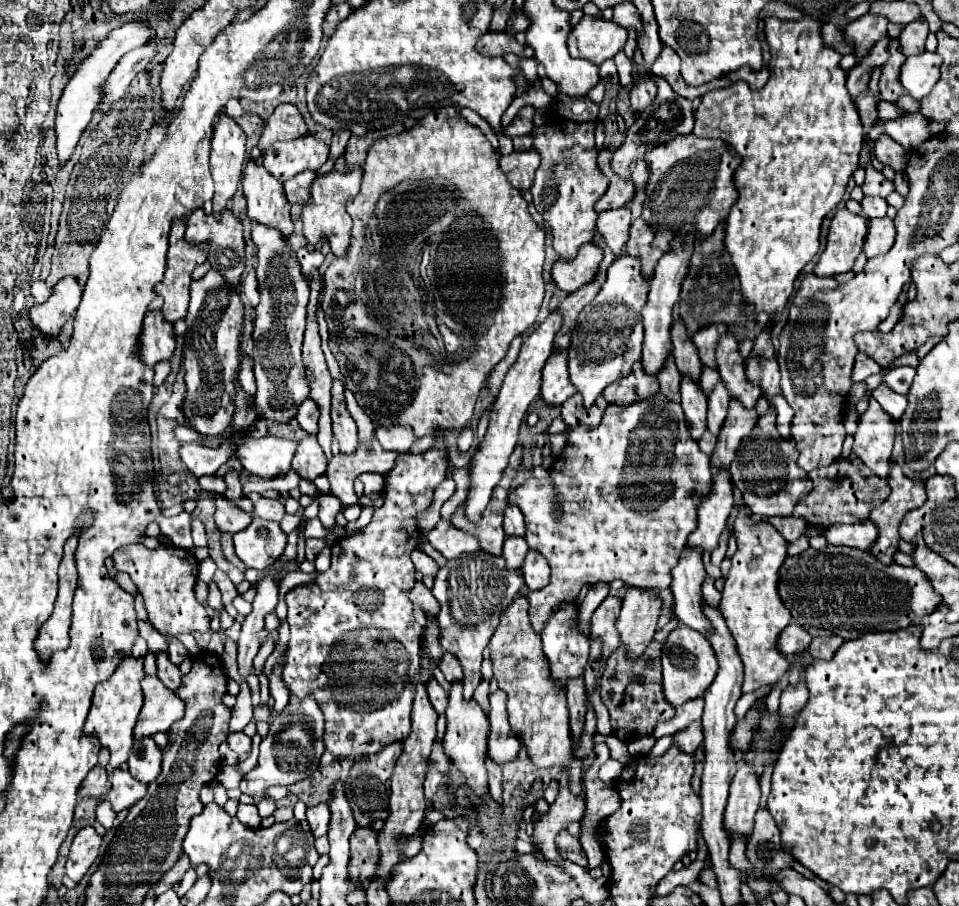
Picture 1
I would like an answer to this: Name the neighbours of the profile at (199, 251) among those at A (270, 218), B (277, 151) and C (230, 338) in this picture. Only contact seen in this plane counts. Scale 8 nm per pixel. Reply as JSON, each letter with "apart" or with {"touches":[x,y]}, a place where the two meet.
{"A":"apart","B":"apart","C":{"touches":[189,299]}}

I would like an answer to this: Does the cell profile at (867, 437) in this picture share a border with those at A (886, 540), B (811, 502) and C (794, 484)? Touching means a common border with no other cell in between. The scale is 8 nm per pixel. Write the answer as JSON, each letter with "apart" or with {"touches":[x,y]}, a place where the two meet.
{"A":{"touches":[889,471]},"B":{"touches":[880,477]},"C":"apart"}

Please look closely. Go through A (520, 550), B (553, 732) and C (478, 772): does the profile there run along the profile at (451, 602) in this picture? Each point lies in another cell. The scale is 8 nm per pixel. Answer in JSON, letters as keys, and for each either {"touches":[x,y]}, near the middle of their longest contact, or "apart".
{"A":{"touches":[508,568]},"B":{"touches":[499,618]},"C":{"touches":[462,692]}}

